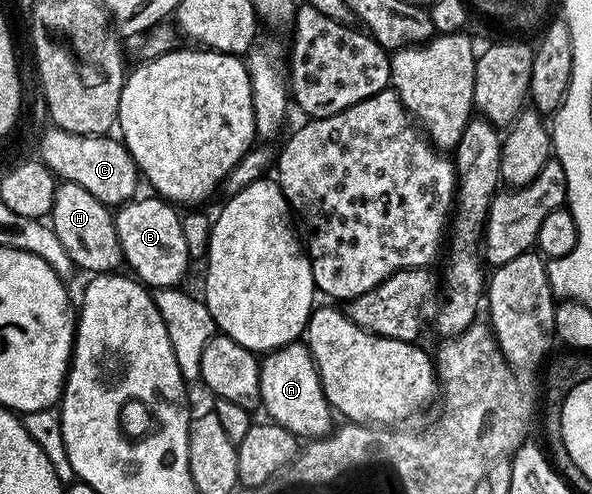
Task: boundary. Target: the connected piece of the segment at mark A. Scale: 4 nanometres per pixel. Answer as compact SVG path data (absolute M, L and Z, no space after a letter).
M305 341L289 342L286 346L281 346L278 350L269 351L260 362L260 396L262 397L261 409L267 410L269 417L277 422L279 426L288 428L299 439L313 440L319 436L325 436L335 429L335 411L326 398L326 393L322 387L322 381L318 375L318 369L314 363L314 357L310 347Z

